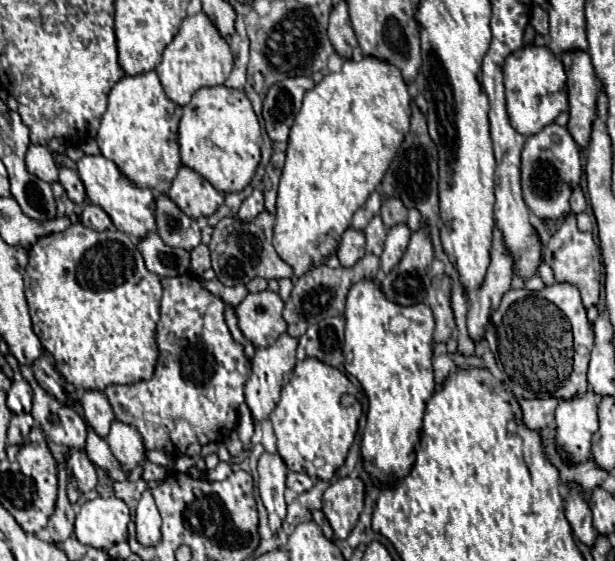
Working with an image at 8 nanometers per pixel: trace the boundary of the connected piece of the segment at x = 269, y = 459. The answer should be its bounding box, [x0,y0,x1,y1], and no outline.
[258,452,287,532]

